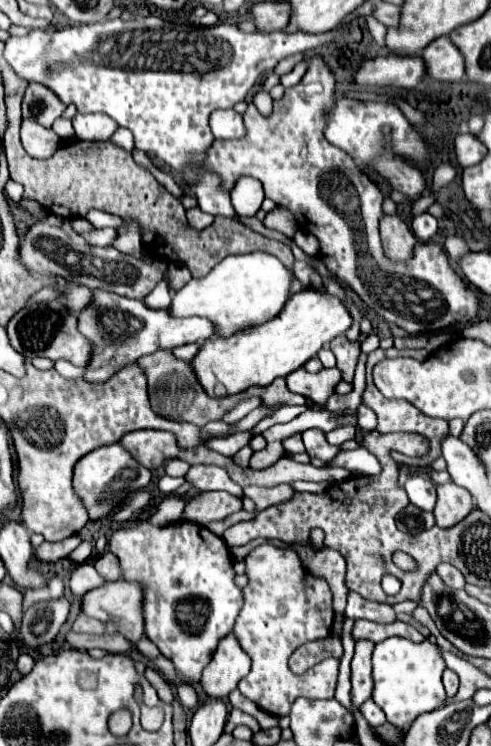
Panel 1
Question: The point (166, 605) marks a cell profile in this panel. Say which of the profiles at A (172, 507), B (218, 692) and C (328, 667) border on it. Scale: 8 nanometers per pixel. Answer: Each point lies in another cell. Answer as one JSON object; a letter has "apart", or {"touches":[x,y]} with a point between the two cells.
{"A":{"touches":[163,525]},"B":{"touches":[211,657]},"C":{"touches":[239,611]}}

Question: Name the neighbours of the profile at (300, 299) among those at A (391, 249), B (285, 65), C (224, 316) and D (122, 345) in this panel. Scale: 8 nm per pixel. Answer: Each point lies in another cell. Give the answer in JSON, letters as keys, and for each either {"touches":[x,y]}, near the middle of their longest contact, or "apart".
{"A":"apart","B":"apart","C":{"touches":[255,325]},"D":{"touches":[208,338]}}

